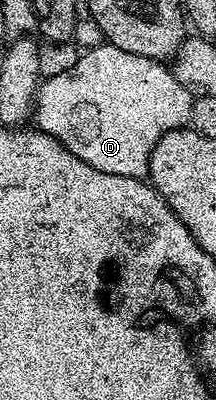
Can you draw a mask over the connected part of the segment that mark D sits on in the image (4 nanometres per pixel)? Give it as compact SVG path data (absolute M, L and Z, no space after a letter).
M101 48L85 50L68 71L45 78L34 94L32 117L37 128L56 138L76 159L96 167L96 171L142 179L149 174L150 152L155 143L168 131L190 125L195 98L191 90L175 82L171 70L161 61L131 53L102 52Z

